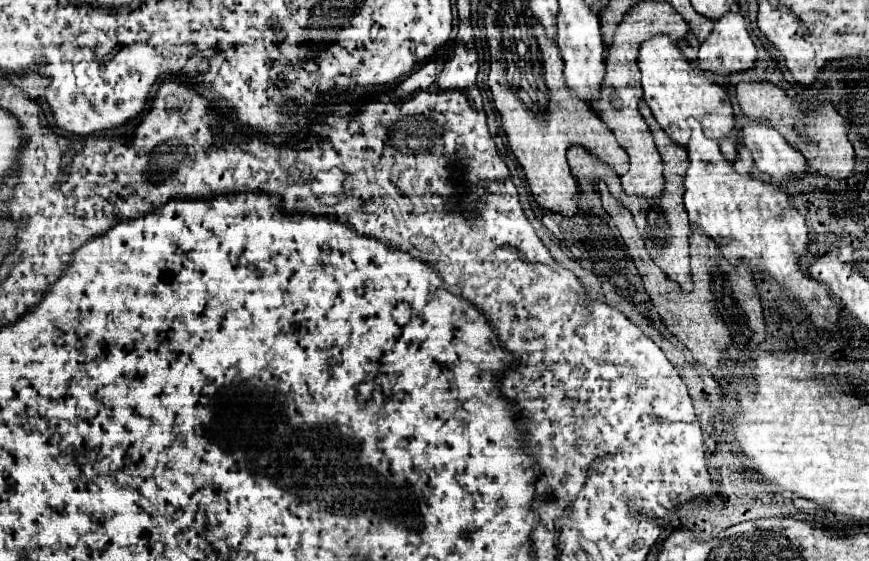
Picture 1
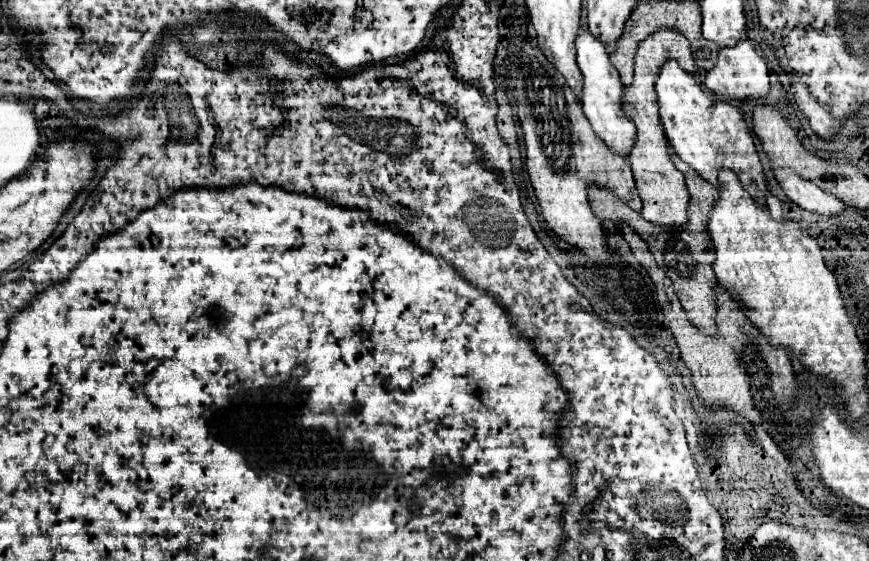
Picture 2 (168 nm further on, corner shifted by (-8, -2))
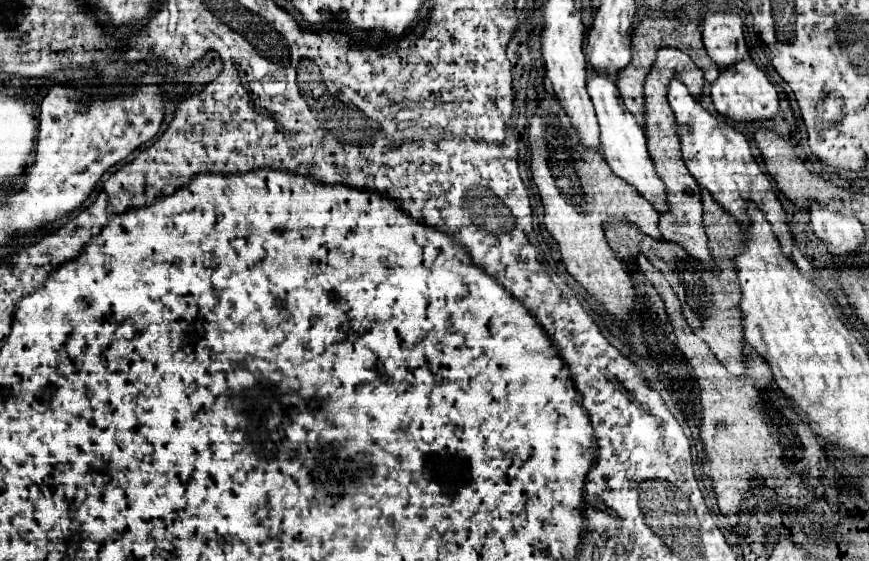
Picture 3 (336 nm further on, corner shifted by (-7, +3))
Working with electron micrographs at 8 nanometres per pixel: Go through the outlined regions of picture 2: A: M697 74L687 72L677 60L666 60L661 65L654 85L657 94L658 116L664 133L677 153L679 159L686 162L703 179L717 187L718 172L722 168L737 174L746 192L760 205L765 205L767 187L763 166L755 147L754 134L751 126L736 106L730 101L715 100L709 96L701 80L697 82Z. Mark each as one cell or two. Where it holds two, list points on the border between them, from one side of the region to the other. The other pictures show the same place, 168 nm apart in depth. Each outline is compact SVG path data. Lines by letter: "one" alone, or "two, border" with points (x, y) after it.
A: one

